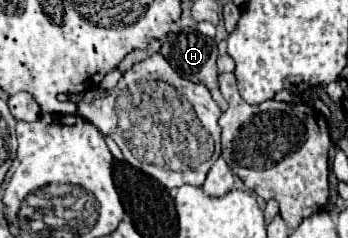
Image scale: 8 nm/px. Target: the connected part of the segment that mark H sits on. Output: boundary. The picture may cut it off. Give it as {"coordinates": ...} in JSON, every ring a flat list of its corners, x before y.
{"coordinates":[[184,27,180,33,168,35,168,39,162,43,160,53,184,79,206,85,222,111,228,107,218,89,218,49,214,39,204,37,192,27]]}

